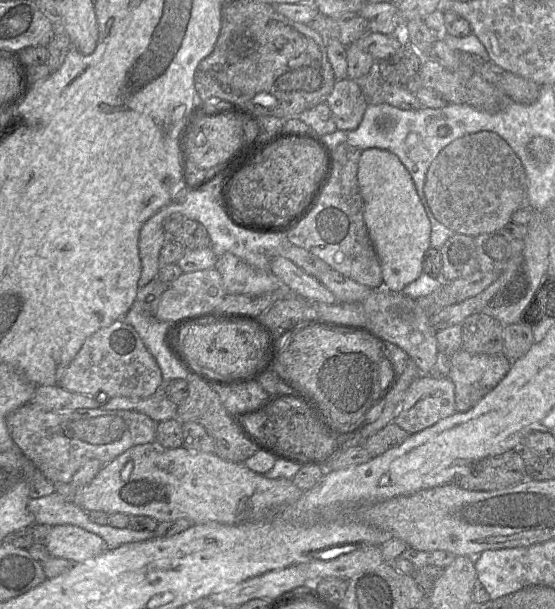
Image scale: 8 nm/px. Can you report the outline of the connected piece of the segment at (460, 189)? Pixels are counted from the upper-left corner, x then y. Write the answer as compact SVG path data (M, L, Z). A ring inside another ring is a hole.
M491 131L464 135L442 149L427 170L423 190L437 221L455 233L472 237L504 228L516 210L530 207L521 160Z

